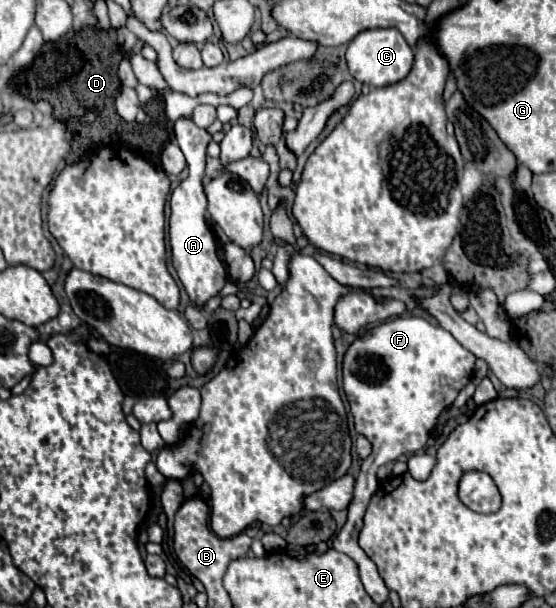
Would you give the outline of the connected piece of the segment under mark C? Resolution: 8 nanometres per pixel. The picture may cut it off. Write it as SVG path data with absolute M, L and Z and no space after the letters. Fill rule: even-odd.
M396 28L364 30L348 44L346 62L348 62L350 74L358 82L370 84L374 88L382 88L382 86L388 86L388 84L396 84L396 82L400 82L408 76L412 62L414 62L414 52Z

